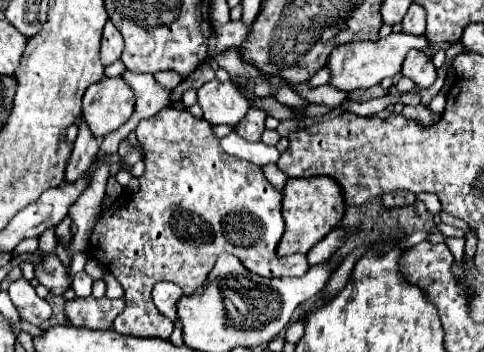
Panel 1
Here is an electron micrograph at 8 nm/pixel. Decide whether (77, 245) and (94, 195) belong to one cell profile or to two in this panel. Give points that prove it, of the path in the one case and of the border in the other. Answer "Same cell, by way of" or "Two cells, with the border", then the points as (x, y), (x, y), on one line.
Same cell, by way of (78, 244), (82, 212)

